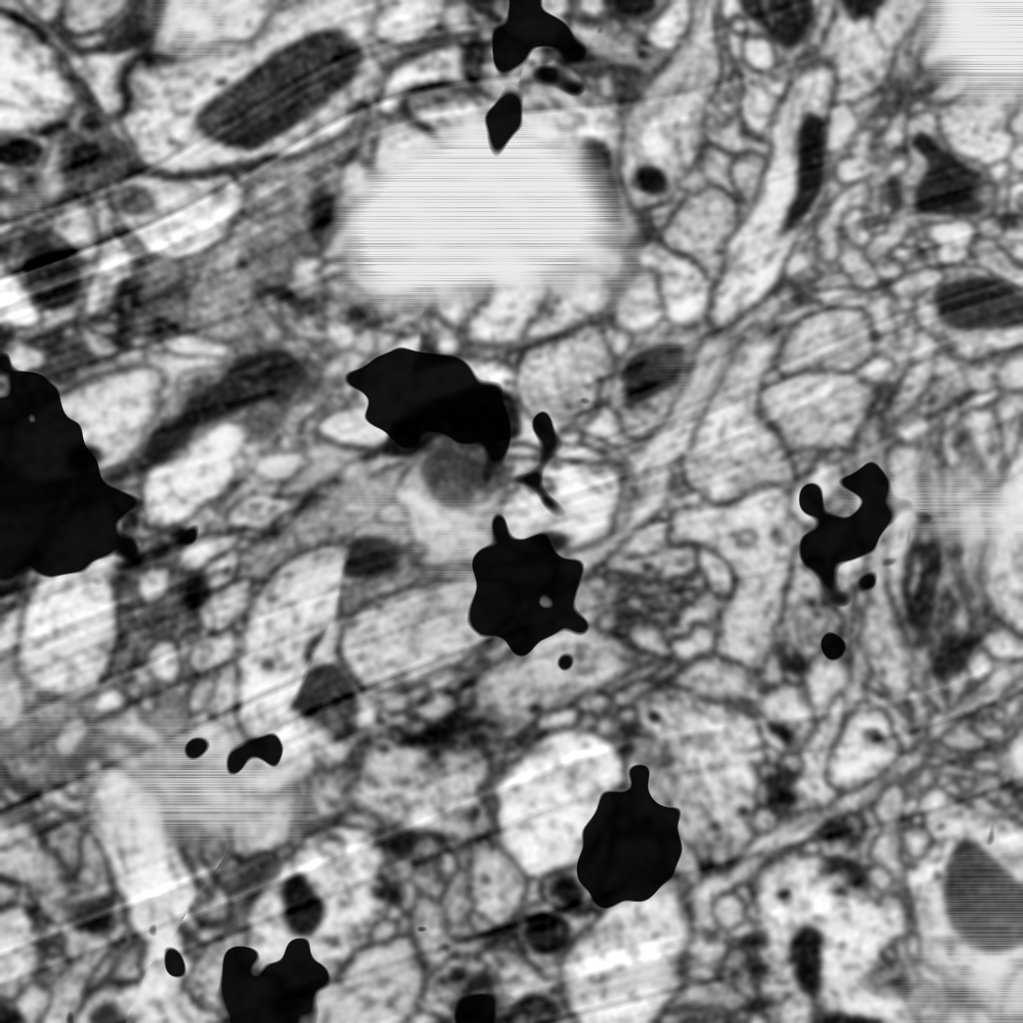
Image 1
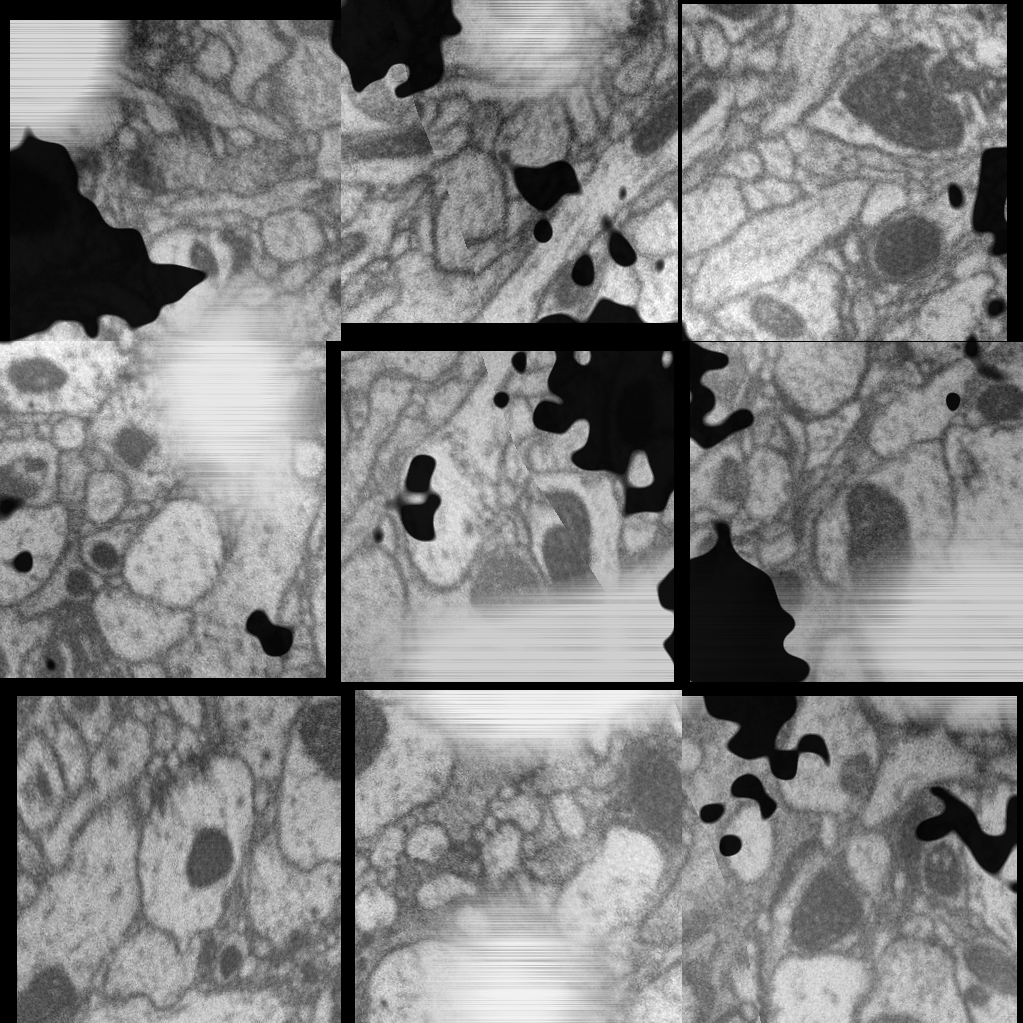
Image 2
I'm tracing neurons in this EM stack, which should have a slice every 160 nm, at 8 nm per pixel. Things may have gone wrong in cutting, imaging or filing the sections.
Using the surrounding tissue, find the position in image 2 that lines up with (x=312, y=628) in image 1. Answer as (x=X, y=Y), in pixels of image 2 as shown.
(x=380, y=756)

